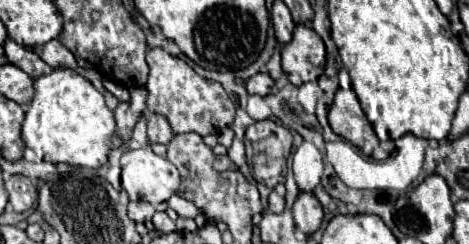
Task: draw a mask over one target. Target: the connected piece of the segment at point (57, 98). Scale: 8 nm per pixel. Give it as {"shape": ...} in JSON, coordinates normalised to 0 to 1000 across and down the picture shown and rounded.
{"shape":[[[147,279],[113,287],[75,328],[75,393],[53,459],[53,557],[49,582],[79,639],[109,672],[151,672],[211,689],[228,664],[228,631],[241,607],[237,557],[245,541],[241,459],[228,443],[224,402],[203,352]]]}

